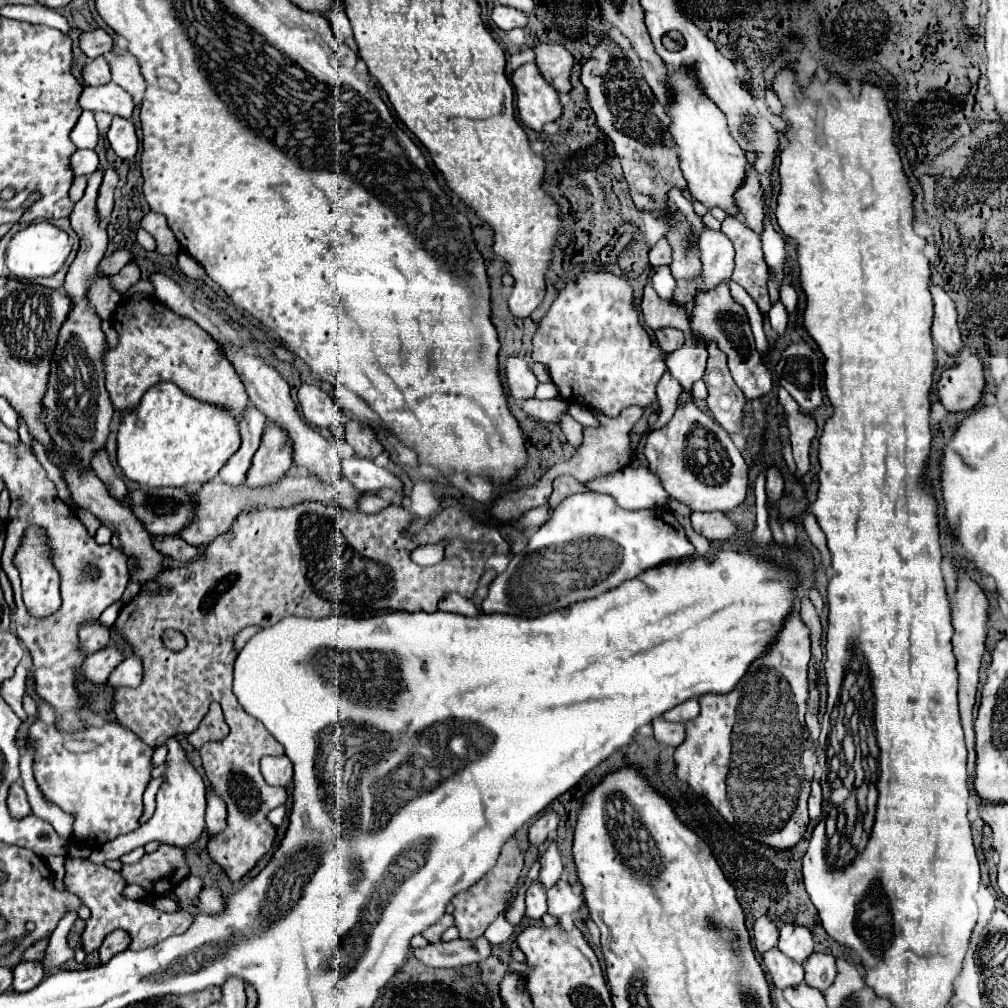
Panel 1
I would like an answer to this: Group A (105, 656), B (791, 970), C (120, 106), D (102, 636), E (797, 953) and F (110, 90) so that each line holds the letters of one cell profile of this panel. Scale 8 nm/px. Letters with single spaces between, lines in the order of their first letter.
A
B
C F
D
E

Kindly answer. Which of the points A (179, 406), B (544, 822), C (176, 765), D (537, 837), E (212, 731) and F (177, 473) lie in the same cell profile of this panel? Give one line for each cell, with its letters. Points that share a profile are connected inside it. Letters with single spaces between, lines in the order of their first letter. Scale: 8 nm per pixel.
A F
B D
C
E

